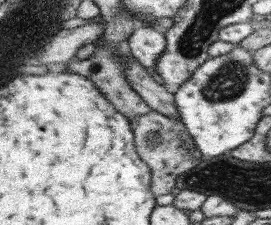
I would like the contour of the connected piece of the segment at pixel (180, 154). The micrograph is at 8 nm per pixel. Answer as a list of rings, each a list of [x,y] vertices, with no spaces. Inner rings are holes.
[[[150,111],[143,117],[139,117],[132,132],[135,152],[147,164],[150,171],[149,190],[153,196],[169,194],[175,187],[175,180],[179,174],[202,166],[204,160],[179,119],[169,119]]]

